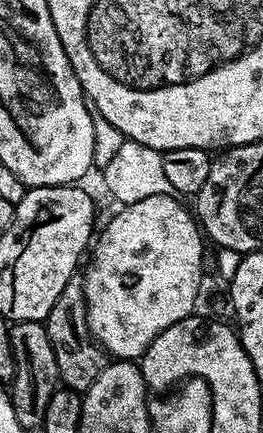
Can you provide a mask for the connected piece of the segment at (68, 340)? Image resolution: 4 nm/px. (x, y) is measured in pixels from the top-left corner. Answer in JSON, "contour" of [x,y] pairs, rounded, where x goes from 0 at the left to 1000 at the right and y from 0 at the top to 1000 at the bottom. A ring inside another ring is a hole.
{"contour":[[[281,642],[240,661],[240,679],[209,688],[209,707],[194,707],[183,730],[163,741],[179,762],[179,781],[194,781],[194,799],[209,808],[209,845],[221,880],[243,894],[281,896],[319,910],[346,882],[376,873],[407,838],[407,815],[350,776],[338,774],[331,744],[331,707],[323,704],[323,658]]]}

